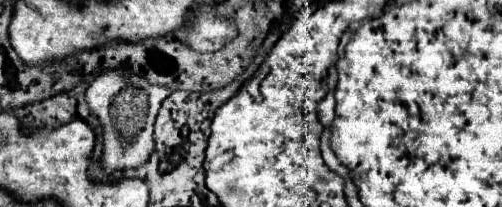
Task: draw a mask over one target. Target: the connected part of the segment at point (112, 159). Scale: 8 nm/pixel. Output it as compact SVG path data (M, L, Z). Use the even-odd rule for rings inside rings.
M105 71L97 79L91 81L87 89L87 103L93 115L97 115L103 127L103 157L101 169L107 173L137 169L145 165L155 151L155 117L161 107L161 101L171 91L159 85L147 83L139 75L119 73L119 71Z

